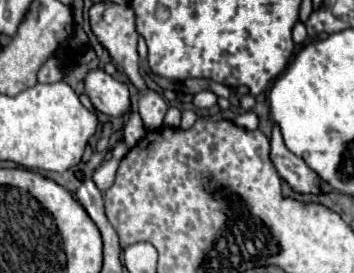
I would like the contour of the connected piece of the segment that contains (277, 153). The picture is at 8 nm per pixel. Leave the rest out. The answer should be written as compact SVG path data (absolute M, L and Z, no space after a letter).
M272 125L272 137L270 137L270 157L272 165L278 171L278 175L292 187L294 193L308 193L308 195L320 195L324 181L294 153L290 153L282 141L280 127Z

